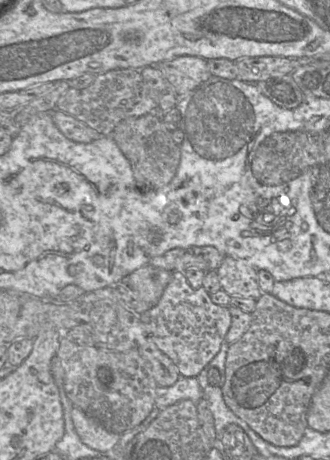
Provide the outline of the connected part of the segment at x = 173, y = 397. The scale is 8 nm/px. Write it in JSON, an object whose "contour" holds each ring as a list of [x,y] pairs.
{"contour":[[[180,376],[169,387],[157,387],[155,408],[163,410],[181,400],[191,400],[196,404],[203,398],[203,390],[196,377]]]}

